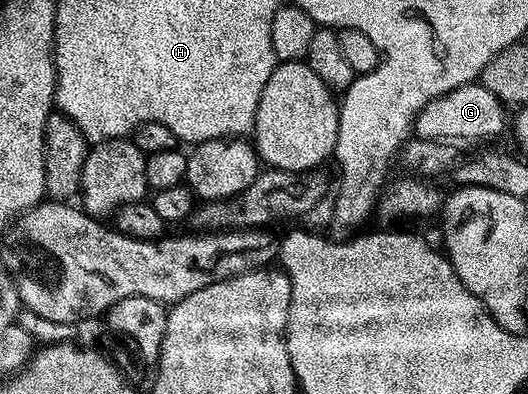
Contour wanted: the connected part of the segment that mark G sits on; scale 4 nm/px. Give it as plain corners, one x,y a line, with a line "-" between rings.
480,82
461,85
459,88
453,89
452,92
429,102
417,114
417,119
414,122
414,135
421,139
452,142
464,142
463,140
473,140
483,137
489,138
501,133
504,128
506,131
509,116
506,116
505,110
507,111
506,105
499,101
498,97

